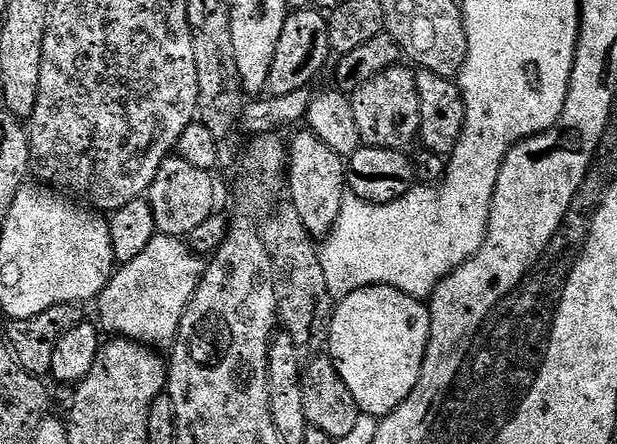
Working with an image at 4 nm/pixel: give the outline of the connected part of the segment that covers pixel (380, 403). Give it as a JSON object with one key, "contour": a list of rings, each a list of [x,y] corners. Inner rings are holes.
{"contour":[[[376,285],[375,287],[356,289],[333,308],[332,314],[330,316],[330,341],[328,344],[328,355],[329,358],[333,359],[334,367],[338,371],[338,375],[344,381],[344,385],[348,385],[348,389],[354,398],[354,405],[358,407],[359,412],[361,412],[363,416],[378,415],[377,417],[385,417],[393,413],[393,411],[395,411],[396,408],[398,408],[399,405],[402,404],[402,402],[404,402],[406,398],[410,396],[416,389],[418,378],[422,372],[422,366],[424,365],[424,357],[426,356],[429,340],[429,306],[427,306],[427,304],[421,299],[413,299],[412,297],[408,297],[408,293],[400,293],[400,289],[392,289],[391,287],[385,287],[384,285]]]}

